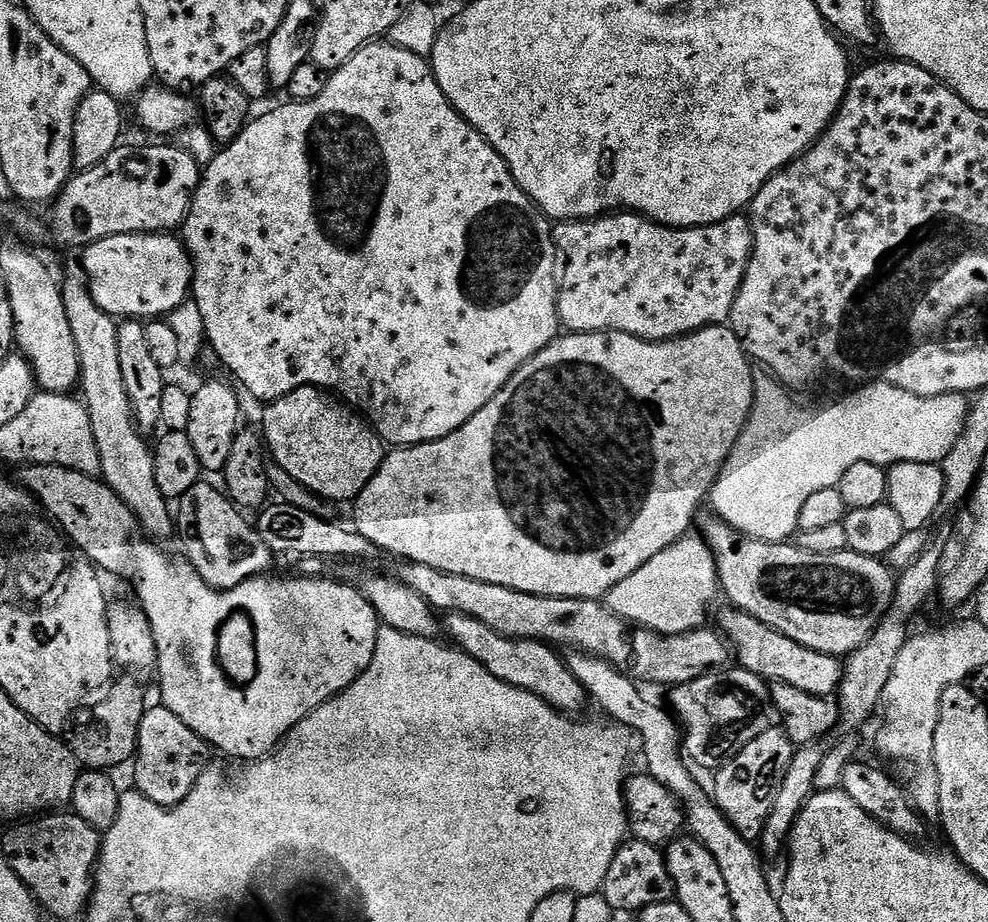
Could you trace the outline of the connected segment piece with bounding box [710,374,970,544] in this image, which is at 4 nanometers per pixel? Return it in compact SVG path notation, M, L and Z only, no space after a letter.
M768 374L760 375L755 377L756 398L752 402L752 412L712 488L710 505L715 515L743 536L764 540L768 544L779 544L795 537L800 526L802 505L818 494L818 490L837 487L842 474L846 474L854 462L874 462L882 469L902 462L940 464L958 442L970 409L969 397L959 392L919 396L893 384L879 382L853 387L853 392L846 393L833 404L807 408L799 404L792 397L795 395L779 380Z

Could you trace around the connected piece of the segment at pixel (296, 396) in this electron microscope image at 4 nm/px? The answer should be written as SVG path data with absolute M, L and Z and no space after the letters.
M299 388L265 408L262 435L271 459L315 496L333 502L355 501L384 463L386 445L372 425L327 391Z

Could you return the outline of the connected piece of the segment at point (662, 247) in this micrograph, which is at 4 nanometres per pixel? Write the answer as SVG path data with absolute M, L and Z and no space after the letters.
M627 210L617 211L615 214L597 216L595 220L565 220L557 223L552 230L552 241L556 243L558 257L558 314L561 325L569 333L573 332L621 332L636 336L640 340L675 340L677 336L687 336L690 332L697 332L699 328L720 326L732 315L734 298L744 281L748 263L752 257L754 234L752 221L747 215L737 214L726 218L717 224L707 224L701 228L667 228L665 224L658 224Z

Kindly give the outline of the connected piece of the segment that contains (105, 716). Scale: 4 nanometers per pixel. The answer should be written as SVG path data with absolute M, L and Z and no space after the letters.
M117 679L107 689L108 697L97 706L96 721L93 722L92 729L82 733L80 740L71 741L71 750L75 753L76 761L81 769L113 770L112 768L126 763L127 760L129 763L135 757L138 726L144 717L146 701L144 701L144 688L136 681L139 679L128 679L132 680L118 681Z

